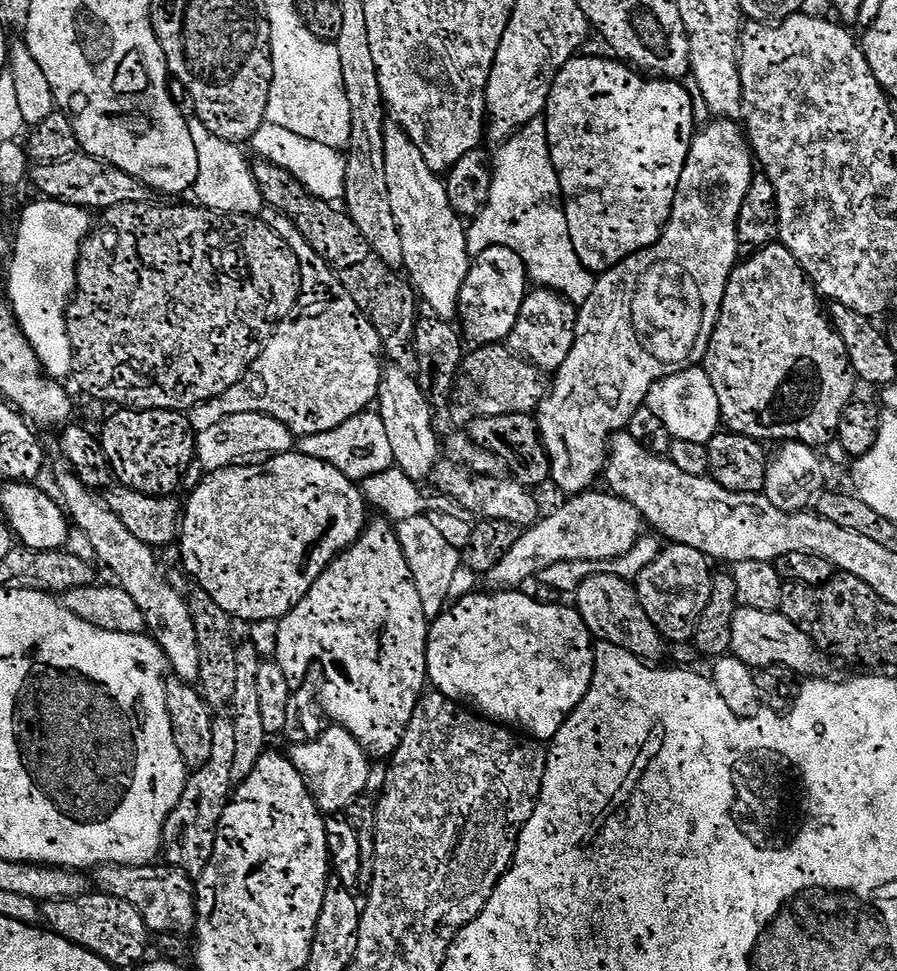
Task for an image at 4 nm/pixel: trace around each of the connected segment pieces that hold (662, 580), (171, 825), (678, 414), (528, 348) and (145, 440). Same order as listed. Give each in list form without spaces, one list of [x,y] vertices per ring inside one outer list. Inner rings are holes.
[[[669,543],[668,549],[640,576],[638,591],[657,628],[669,641],[691,641],[696,634],[696,624],[702,618],[712,597],[714,567],[708,561],[703,547],[694,544]]]
[[[211,762],[195,769],[188,777],[182,798],[164,823],[163,855],[173,868],[186,870],[189,877],[199,877],[214,854],[214,842],[220,829],[220,819],[228,801],[234,795],[234,766],[230,762]]]
[[[702,366],[687,368],[659,380],[650,390],[646,407],[662,418],[673,441],[707,445],[722,428],[718,394],[714,390],[714,382],[710,382],[710,374]]]
[[[539,286],[533,287],[522,302],[518,322],[514,322],[514,330],[510,330],[506,343],[516,355],[530,361],[541,372],[555,373],[562,366],[562,362],[566,362],[576,341],[577,315],[577,305],[565,300],[560,293]]]
[[[145,408],[116,410],[98,432],[98,444],[112,460],[120,463],[120,476],[127,487],[147,496],[170,496],[179,493],[188,467],[196,460],[194,424],[183,412]]]

